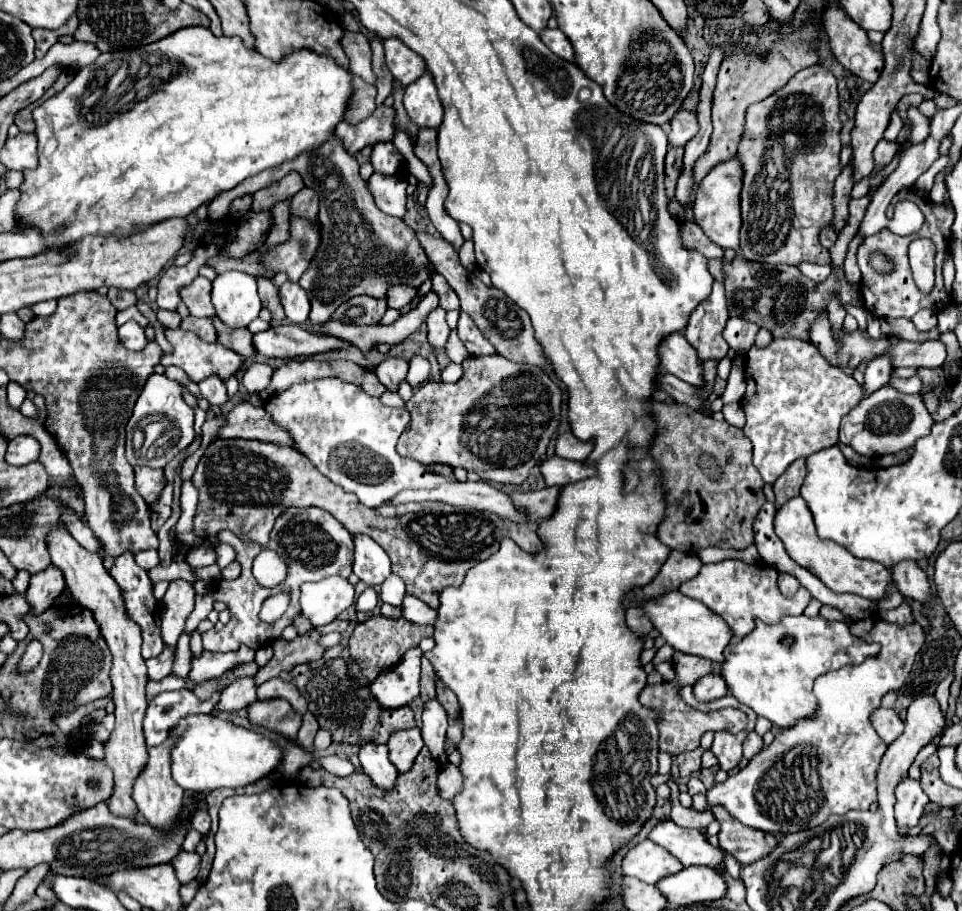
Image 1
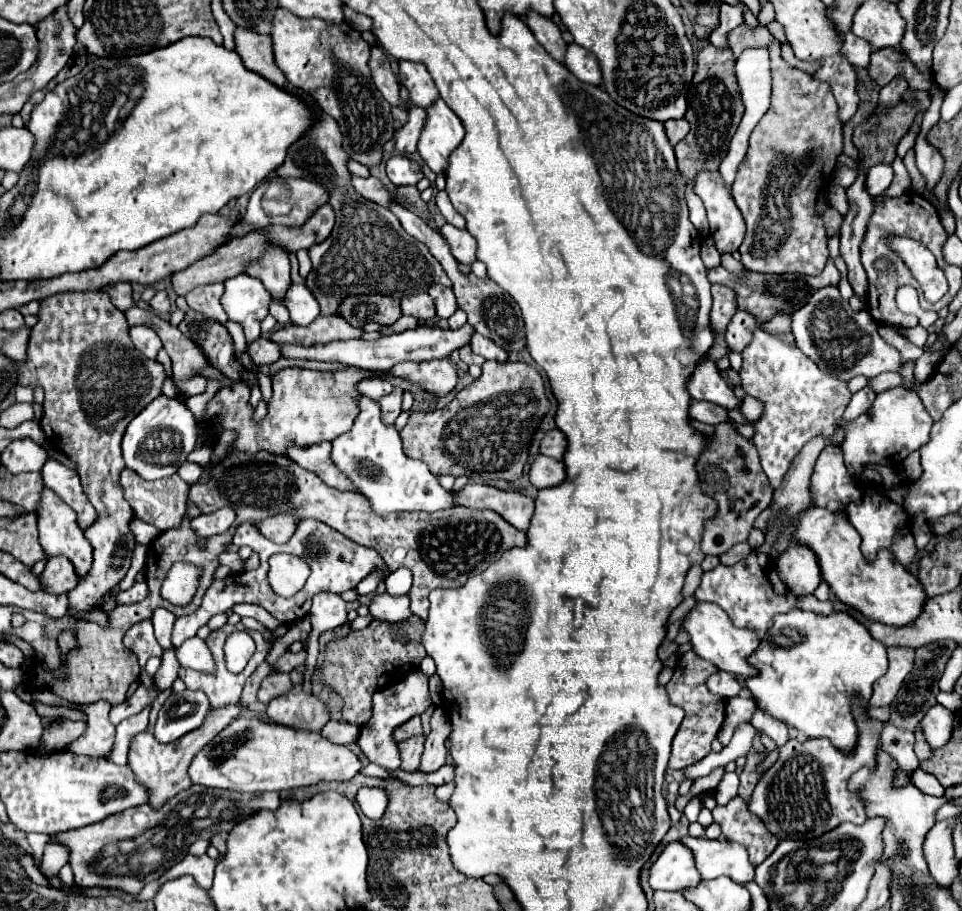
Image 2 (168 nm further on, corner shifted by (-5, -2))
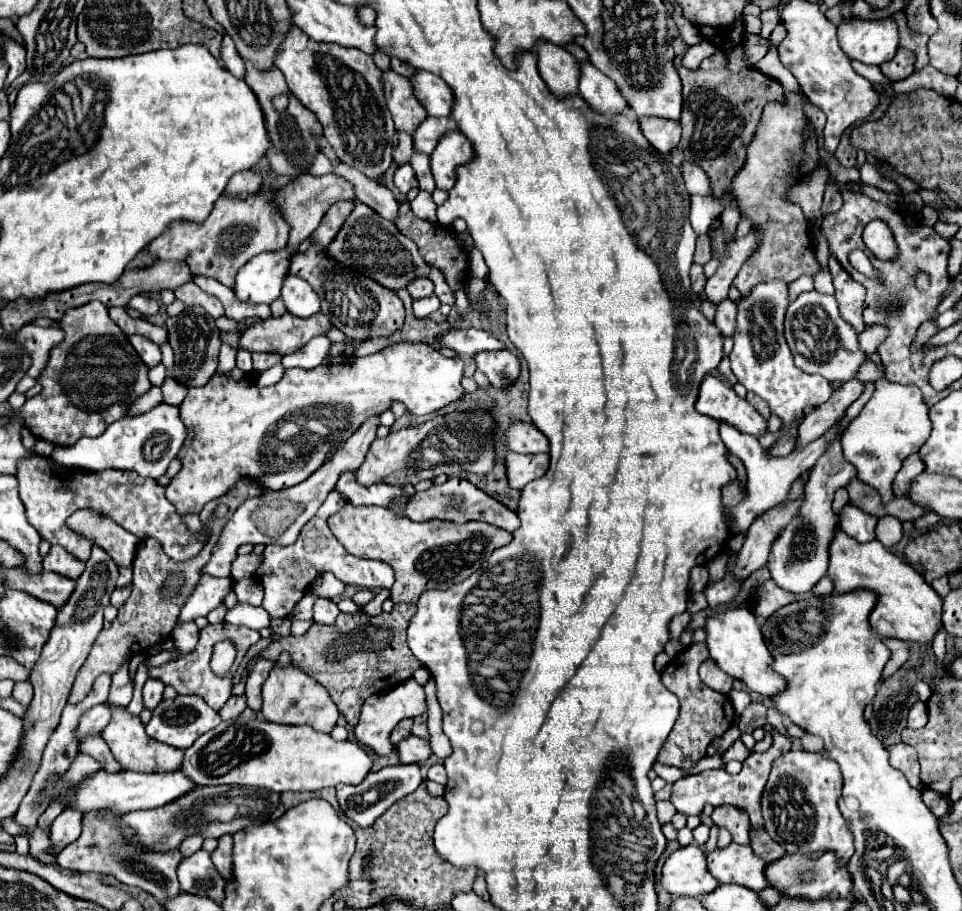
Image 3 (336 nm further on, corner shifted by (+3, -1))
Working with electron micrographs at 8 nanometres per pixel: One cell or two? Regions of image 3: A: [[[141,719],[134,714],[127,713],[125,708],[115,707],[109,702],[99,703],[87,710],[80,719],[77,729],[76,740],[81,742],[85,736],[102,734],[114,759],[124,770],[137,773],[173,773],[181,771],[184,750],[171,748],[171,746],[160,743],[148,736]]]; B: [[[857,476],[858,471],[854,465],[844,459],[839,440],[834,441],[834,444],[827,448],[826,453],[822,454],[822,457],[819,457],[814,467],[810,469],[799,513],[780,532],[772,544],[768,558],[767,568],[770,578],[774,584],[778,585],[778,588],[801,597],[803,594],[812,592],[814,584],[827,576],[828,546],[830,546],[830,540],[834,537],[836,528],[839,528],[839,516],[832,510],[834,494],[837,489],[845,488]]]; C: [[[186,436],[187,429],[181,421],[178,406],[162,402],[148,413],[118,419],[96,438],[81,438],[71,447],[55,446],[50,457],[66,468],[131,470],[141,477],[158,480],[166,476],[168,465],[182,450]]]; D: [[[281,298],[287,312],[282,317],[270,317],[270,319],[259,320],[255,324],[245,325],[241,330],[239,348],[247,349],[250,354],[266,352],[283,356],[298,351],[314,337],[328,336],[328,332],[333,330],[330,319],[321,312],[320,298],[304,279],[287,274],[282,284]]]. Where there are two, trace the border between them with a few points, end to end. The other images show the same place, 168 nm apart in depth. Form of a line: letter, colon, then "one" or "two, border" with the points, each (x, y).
A: two, border (111, 705), (111, 717), (102, 732)
B: one
C: one
D: two, border (286, 312), (298, 317), (311, 316), (315, 312), (320, 312)

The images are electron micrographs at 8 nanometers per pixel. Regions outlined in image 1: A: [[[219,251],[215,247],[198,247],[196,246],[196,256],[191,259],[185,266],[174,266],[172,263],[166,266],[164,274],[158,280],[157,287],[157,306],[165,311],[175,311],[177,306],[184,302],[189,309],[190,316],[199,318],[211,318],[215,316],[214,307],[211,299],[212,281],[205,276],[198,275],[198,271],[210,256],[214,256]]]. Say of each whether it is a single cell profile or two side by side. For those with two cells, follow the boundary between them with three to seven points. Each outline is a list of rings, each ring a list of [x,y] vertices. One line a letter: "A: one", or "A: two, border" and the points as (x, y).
A: two, border (197, 274), (180, 291), (182, 300)

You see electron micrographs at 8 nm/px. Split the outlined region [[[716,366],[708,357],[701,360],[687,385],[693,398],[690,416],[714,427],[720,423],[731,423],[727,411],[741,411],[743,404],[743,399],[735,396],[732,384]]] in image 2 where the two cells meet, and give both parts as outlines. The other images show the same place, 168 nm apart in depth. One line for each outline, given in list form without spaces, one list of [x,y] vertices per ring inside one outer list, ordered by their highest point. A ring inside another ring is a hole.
[[[708,357],[701,360],[688,381],[689,393],[693,399],[722,406],[726,411],[741,411],[743,399],[735,396],[732,384],[716,366]]]
[[[693,399],[689,413],[694,420],[714,427],[720,423],[731,423],[728,412],[722,406],[711,404],[711,402]]]

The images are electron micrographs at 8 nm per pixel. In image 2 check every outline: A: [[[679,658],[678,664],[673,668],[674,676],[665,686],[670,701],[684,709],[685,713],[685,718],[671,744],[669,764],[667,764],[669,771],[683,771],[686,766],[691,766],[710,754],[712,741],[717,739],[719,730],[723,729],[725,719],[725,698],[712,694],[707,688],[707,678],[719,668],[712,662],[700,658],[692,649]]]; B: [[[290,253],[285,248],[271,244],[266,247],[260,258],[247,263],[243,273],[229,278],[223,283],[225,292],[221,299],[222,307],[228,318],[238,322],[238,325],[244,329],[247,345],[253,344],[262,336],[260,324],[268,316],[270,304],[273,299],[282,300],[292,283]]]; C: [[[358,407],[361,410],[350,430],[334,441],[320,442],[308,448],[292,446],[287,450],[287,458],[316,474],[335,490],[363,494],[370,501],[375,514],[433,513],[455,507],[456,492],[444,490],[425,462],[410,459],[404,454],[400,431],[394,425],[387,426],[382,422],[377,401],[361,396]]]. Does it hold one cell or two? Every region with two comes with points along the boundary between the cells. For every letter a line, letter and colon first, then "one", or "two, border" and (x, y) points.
A: one
B: two, border (243, 273), (245, 272), (250, 276), (257, 277), (273, 298)
C: two, border (332, 441), (330, 457), (333, 463), (349, 478), (359, 492)

